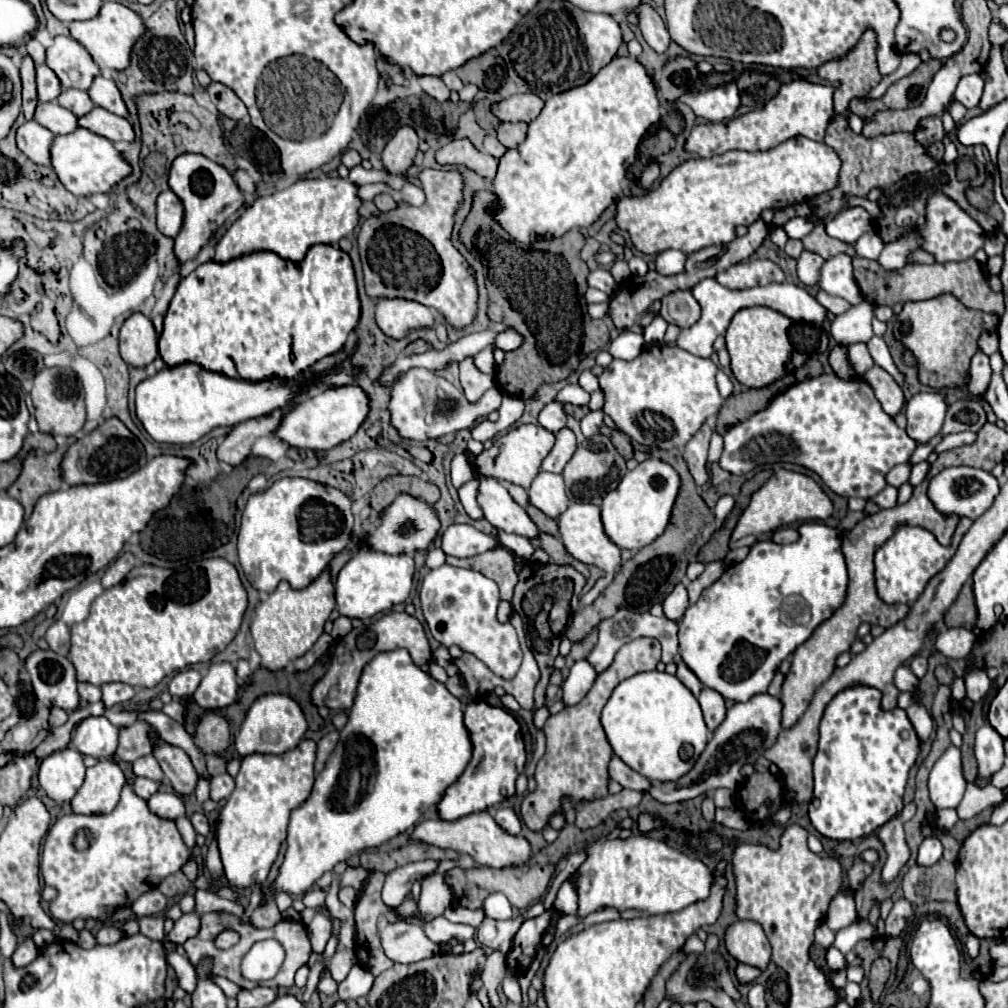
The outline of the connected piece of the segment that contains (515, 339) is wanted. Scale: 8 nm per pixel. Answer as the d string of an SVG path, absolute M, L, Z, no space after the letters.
M506 330L506 332L498 334L498 338L496 338L496 346L504 352L512 352L512 350L520 348L520 342L524 342L524 338L520 338L520 334L516 334L514 330Z

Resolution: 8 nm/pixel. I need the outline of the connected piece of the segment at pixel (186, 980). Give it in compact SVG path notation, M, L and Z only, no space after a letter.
M170 952L170 954L168 954L168 964L176 970L180 986L182 986L186 992L194 992L196 982L198 982L198 972L196 972L194 964L188 962L186 956L180 956L178 952Z

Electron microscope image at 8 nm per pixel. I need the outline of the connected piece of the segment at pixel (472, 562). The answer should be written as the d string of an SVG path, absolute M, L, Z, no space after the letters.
M500 546L496 550L472 556L472 558L454 558L448 556L446 562L450 566L458 566L458 568L470 568L476 570L480 574L484 574L486 578L494 580L500 588L500 598L512 598L512 590L516 586L516 570L514 570L514 554Z

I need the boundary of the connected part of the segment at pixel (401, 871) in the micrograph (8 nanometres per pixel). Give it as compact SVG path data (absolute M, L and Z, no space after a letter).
M424 860L424 862L412 862L412 864L406 864L402 868L392 870L386 876L386 882L382 888L384 904L388 904L392 908L400 906L408 898L412 884L416 880L422 880L428 872L436 870L436 866L438 866L436 860Z

